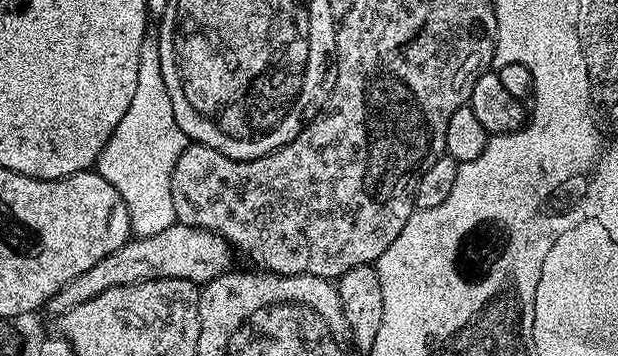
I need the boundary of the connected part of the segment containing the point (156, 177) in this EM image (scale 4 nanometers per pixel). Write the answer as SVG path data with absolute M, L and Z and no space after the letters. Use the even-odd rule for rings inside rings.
M148 35L142 40L140 47L140 71L136 71L136 92L132 94L132 103L128 111L124 111L124 119L116 123L116 131L103 147L96 162L96 172L116 191L120 191L120 199L128 207L130 216L130 231L134 237L160 235L160 231L168 231L176 223L174 208L172 207L172 171L176 167L176 159L186 150L188 138L176 123L176 115L172 111L172 98L168 95L168 86L164 83L164 71L160 63L157 36Z

